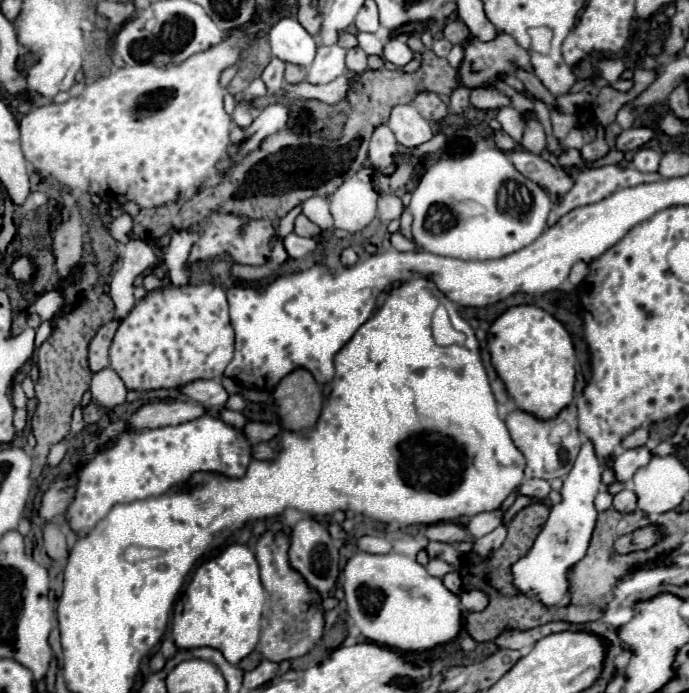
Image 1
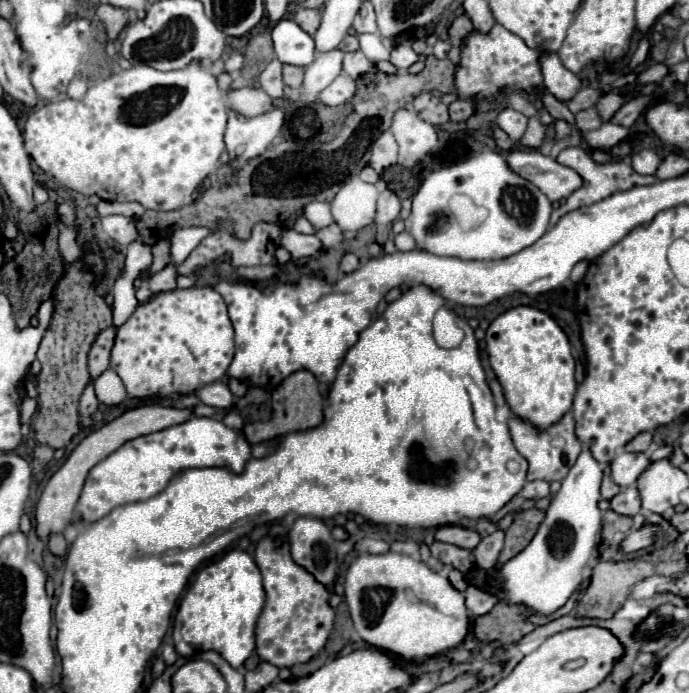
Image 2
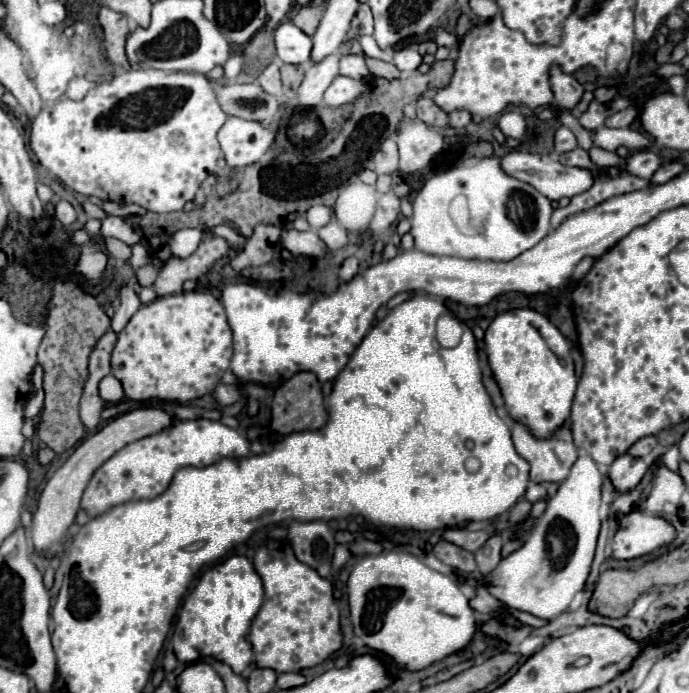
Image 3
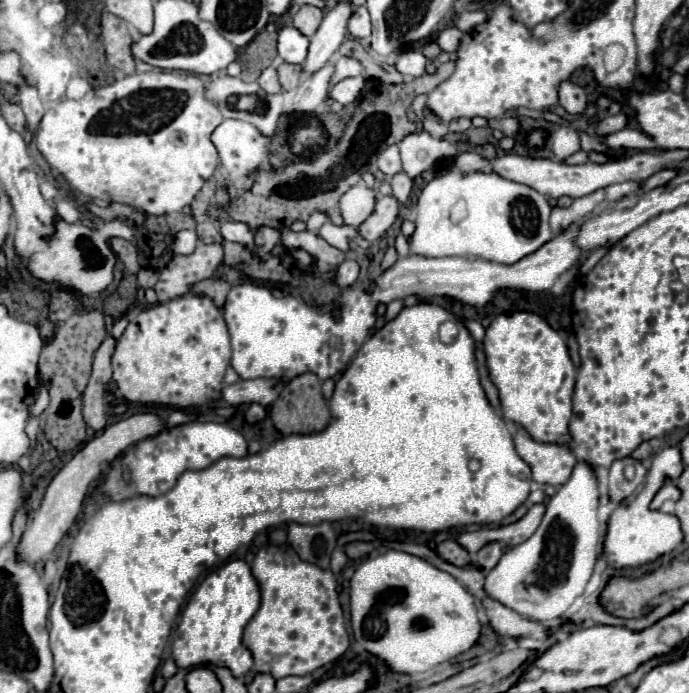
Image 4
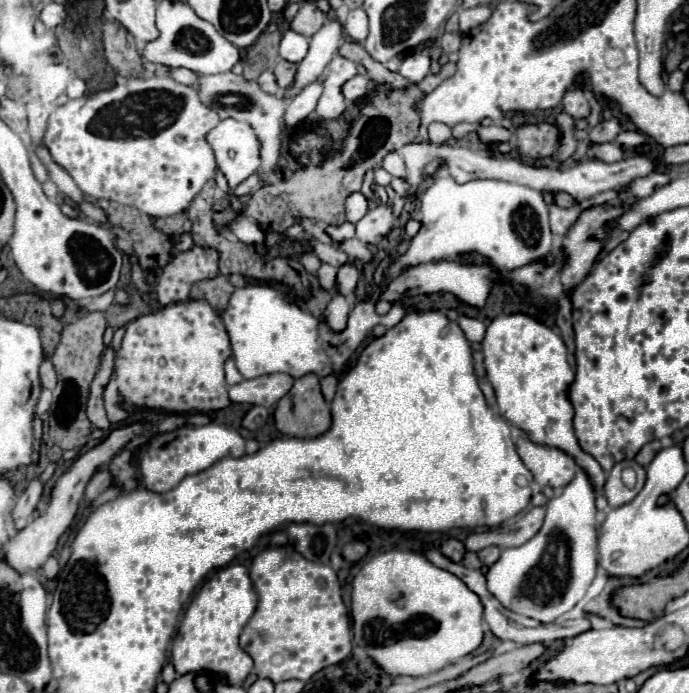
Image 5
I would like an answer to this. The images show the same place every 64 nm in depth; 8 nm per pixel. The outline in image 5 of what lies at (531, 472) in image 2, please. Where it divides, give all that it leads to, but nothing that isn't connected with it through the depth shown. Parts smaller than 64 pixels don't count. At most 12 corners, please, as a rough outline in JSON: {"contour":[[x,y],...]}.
{"contour":[[528,436],[516,442],[542,486],[564,488],[578,470],[568,454]]}

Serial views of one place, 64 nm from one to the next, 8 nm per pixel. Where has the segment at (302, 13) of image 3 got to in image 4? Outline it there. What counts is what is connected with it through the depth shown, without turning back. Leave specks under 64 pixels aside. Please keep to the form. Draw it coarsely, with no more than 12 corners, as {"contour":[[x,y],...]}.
{"contour":[[308,4],[292,18],[292,26],[312,36],[322,22],[322,10]]}

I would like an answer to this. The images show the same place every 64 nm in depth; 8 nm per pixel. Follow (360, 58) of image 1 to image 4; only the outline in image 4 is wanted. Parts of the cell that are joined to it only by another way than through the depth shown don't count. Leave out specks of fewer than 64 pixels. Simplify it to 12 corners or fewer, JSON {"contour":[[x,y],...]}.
{"contour":[[340,56],[334,62],[330,84],[360,76],[362,64],[354,58]]}

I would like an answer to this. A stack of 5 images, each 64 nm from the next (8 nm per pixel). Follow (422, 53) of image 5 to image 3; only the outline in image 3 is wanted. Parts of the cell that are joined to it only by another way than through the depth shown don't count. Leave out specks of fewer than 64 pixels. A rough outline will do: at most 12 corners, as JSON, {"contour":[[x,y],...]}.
{"contour":[[418,46],[396,50],[394,64],[402,72],[416,72],[422,64]]}

